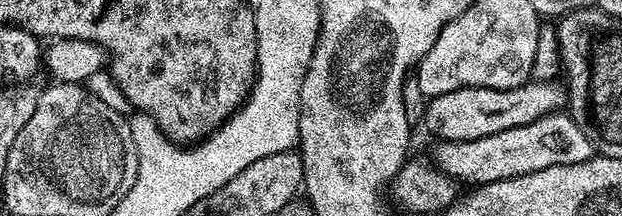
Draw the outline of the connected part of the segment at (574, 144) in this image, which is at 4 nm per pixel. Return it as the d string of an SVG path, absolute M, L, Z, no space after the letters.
M566 111L549 113L532 123L500 131L500 135L484 135L484 139L438 141L432 160L440 171L459 183L467 181L470 187L528 175L532 171L544 171L544 167L582 163L595 156L596 150L581 124L568 114Z

